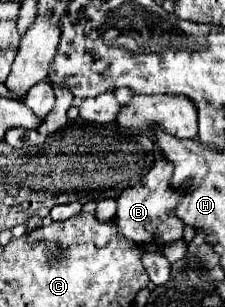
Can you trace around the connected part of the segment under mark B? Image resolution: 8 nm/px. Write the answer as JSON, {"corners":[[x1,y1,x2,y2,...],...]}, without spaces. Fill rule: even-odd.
{"corners":[[157,154,151,170,147,176,131,188,125,188,117,198,117,224,125,238,133,242,157,242,167,244,171,240,183,238,185,224,177,218,175,208,179,206,183,194,181,190,171,186,173,178,173,164]]}

